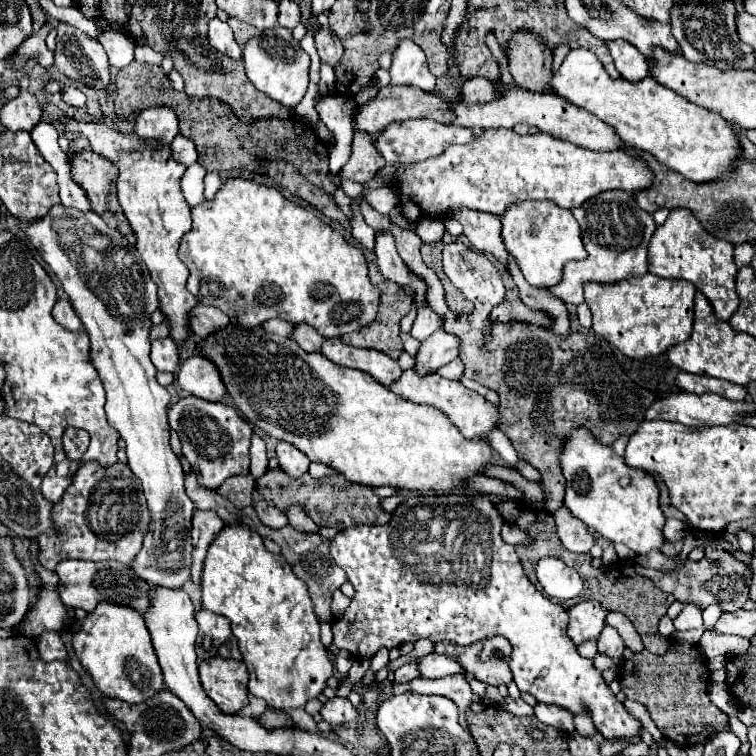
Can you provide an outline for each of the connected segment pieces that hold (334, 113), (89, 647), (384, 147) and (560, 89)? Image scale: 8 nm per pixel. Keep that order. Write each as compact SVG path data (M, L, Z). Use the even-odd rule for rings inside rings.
M319 94L315 96L317 112L321 122L333 132L335 136L335 148L329 154L329 170L333 174L339 174L339 160L347 160L351 140L353 140L353 126L351 126L351 112L355 110L353 98L339 98L339 94L331 94L323 100L319 100Z
M99 602L85 620L75 618L69 630L73 634L75 656L105 696L139 704L163 688L163 674L145 620L137 610L127 610L127 606L115 606L113 602Z
M407 120L407 122L393 122L391 126L387 126L375 138L375 148L387 160L387 164L393 162L411 164L431 156L439 156L443 152L443 146L453 140L457 140L457 126L453 124L441 124L435 120Z
M571 50L549 82L549 92L565 98L579 108L607 122L615 134L633 148L649 152L661 164L693 182L709 182L727 176L739 156L735 130L713 110L695 106L671 88L659 84L653 76L639 82L611 78L603 64L589 50Z

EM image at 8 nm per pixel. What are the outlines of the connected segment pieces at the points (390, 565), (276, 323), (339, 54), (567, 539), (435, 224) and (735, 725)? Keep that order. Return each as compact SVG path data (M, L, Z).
M421 494L421 498L415 496L403 500L403 504L393 512L389 524L359 524L341 530L331 540L331 556L347 572L347 580L353 584L355 596L345 614L333 622L331 654L335 656L339 650L347 650L355 658L371 658L381 646L391 650L421 638L467 646L501 634L513 646L511 672L521 692L529 692L543 704L561 706L573 716L589 712L597 732L607 740L623 740L625 744L641 742L641 722L615 698L603 680L603 672L595 668L593 660L579 656L577 646L565 632L569 620L565 608L551 602L533 586L523 572L515 548L503 542L501 526L503 518L487 494Z
M271 320L271 322L265 322L263 328L265 328L269 334L287 336L287 334L293 330L293 324L291 324L291 322L285 322L285 320Z
M319 28L315 34L315 46L319 52L319 58L323 62L327 62L331 68L339 66L341 58L343 58L343 46L339 42L339 38L329 30L329 28Z
M565 506L553 512L555 524L557 524L557 536L563 542L563 546L569 552L589 552L591 546L595 544L595 538L591 536L589 528L579 522Z
M425 218L425 228L419 226L419 234L423 236L425 244L429 244L429 242L441 242L443 234L445 234L443 220L439 220L439 218L435 218L435 220Z
M727 715L729 719L729 725L731 725L731 729L735 734L737 734L738 738L742 743L748 742L748 729L747 727L738 719L735 715Z

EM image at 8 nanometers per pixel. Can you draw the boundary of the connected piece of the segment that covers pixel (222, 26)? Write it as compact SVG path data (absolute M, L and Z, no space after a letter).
M213 18L209 22L207 38L209 38L209 44L215 50L219 50L221 54L225 54L225 56L229 56L233 60L241 58L241 46L235 42L233 32L231 32L231 28L229 28L227 22L221 22L219 18Z

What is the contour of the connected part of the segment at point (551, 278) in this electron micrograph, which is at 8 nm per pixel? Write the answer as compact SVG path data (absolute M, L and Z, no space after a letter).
M527 200L511 204L501 216L501 238L507 252L515 258L519 270L531 286L555 286L561 278L563 266L569 260L587 258L579 224L571 210L565 210L551 200Z

